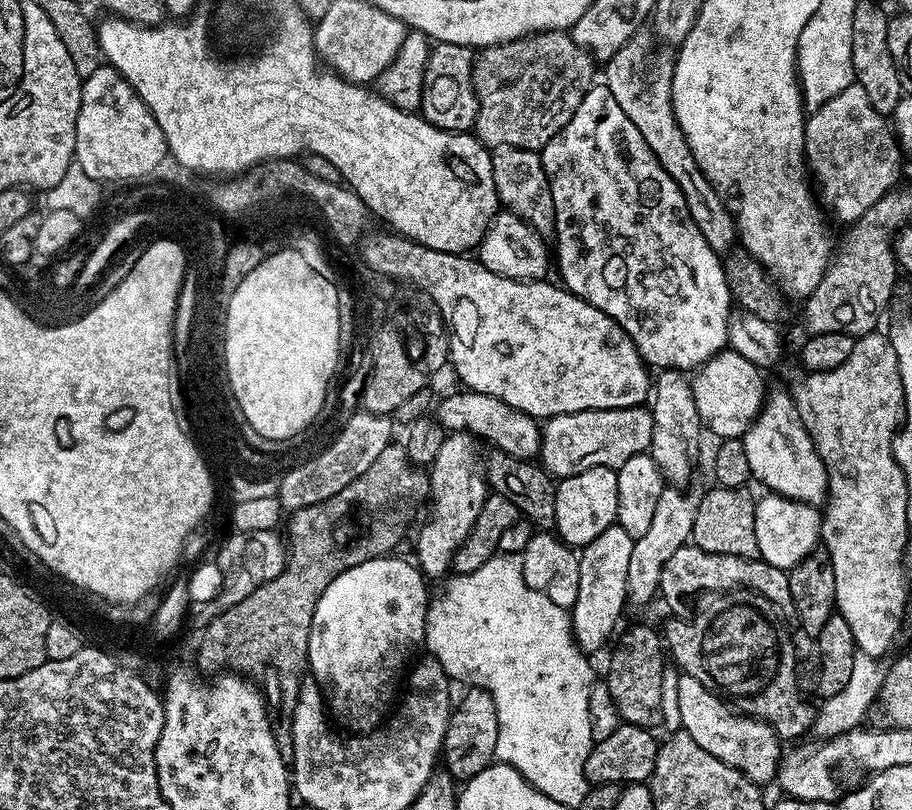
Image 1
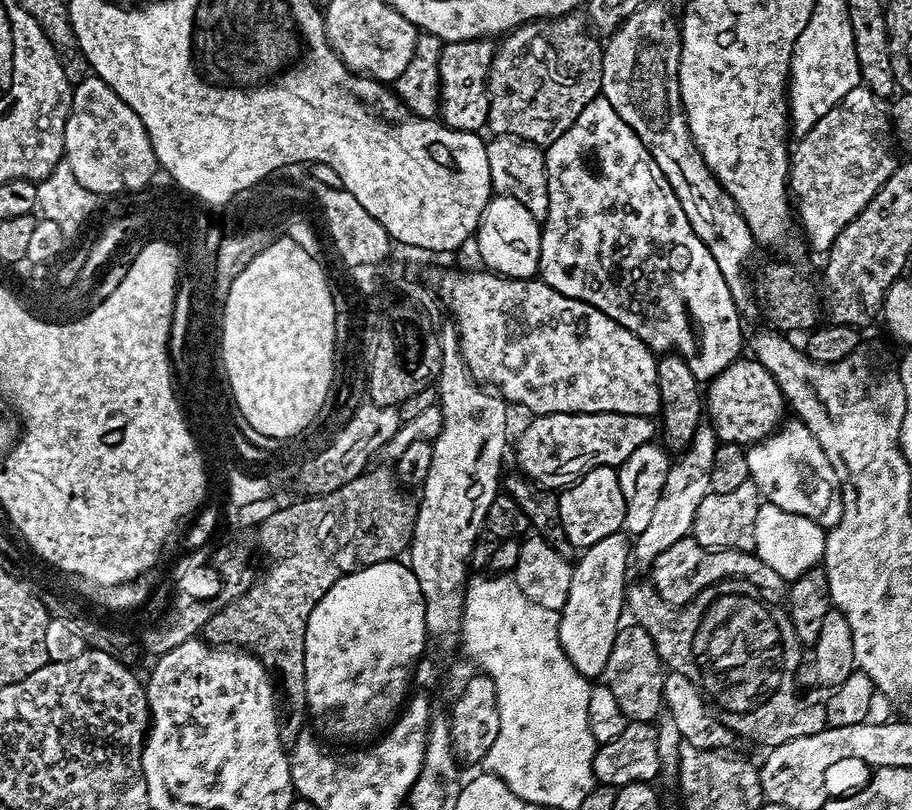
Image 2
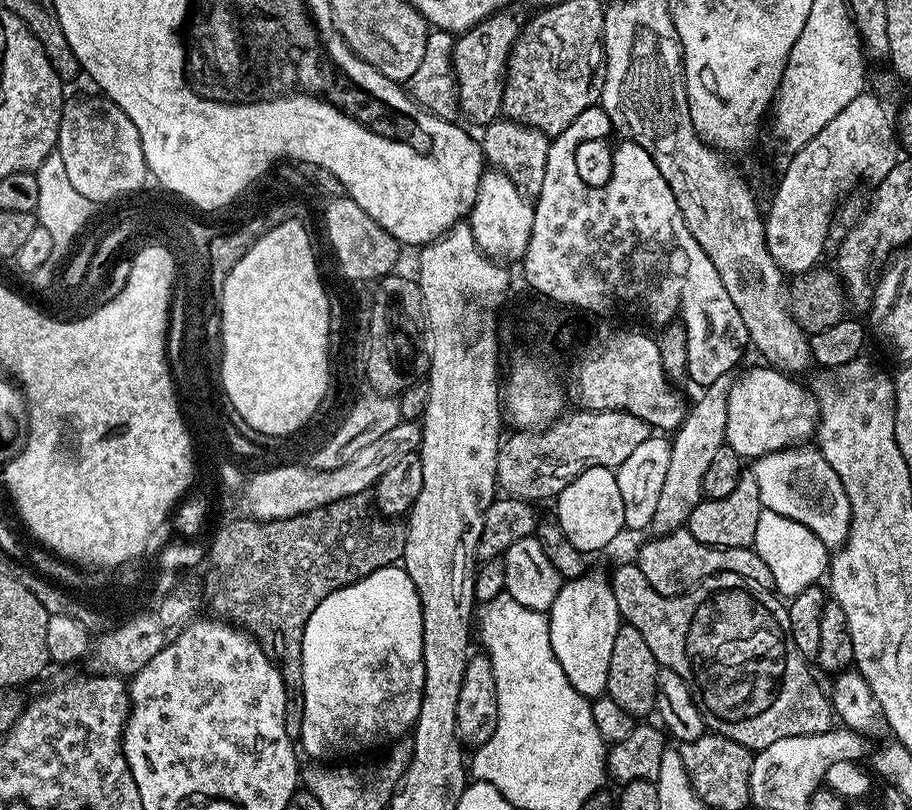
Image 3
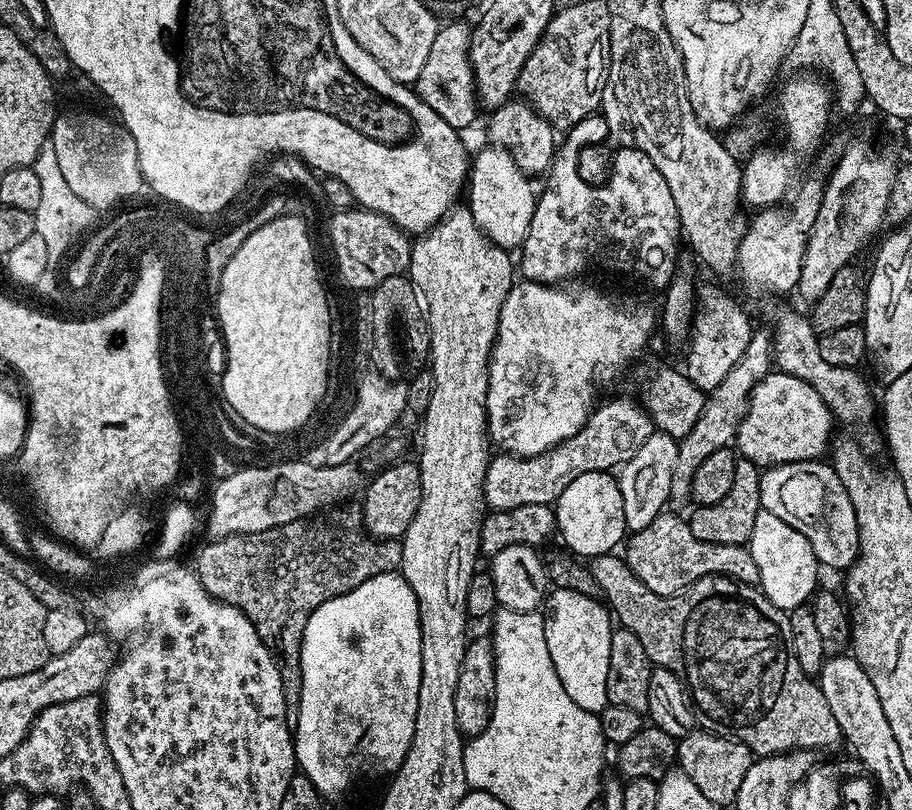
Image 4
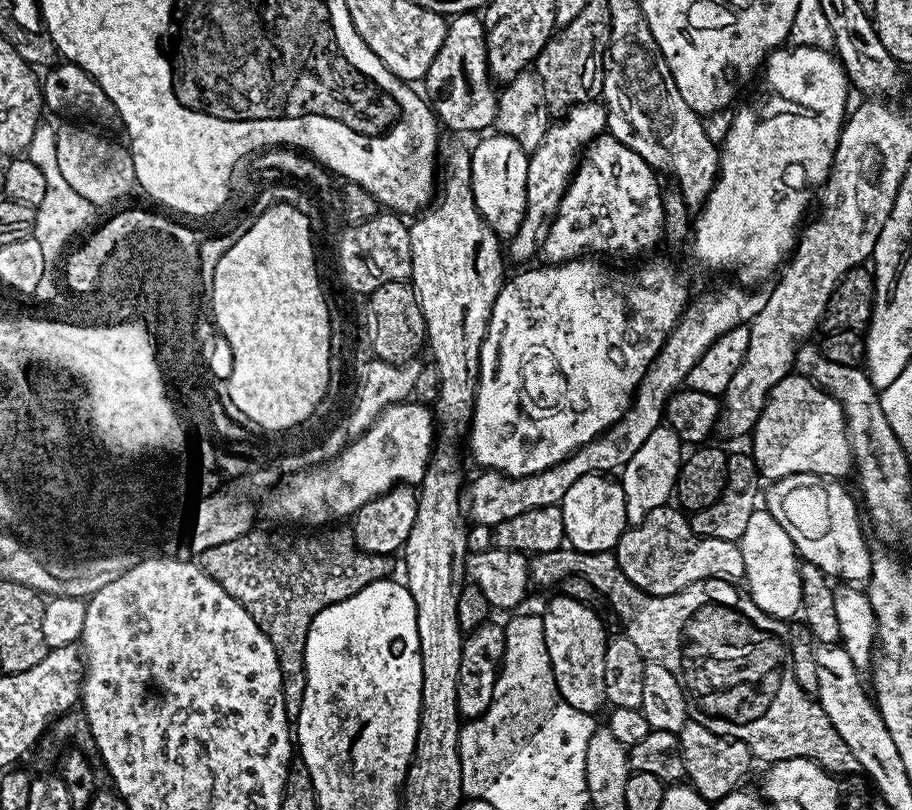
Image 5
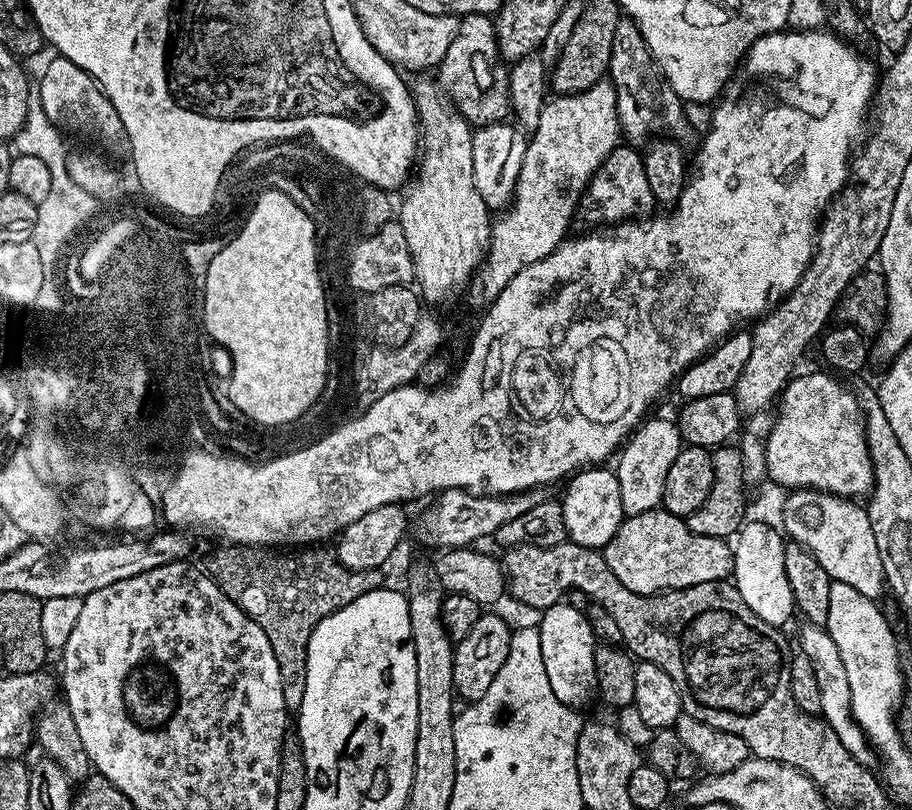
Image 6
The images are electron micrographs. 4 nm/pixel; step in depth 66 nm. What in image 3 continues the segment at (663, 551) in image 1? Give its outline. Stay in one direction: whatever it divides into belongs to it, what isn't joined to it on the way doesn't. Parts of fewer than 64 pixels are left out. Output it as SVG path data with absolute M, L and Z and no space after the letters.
M728 376L718 378L718 382L707 385L704 397L689 407L684 415L682 426L671 437L670 467L666 470L666 479L662 482L662 494L658 506L654 509L654 518L650 528L656 536L665 536L668 532L685 527L692 511L697 508L704 496L703 475L710 467L714 454L725 445L726 434L726 398L728 397Z

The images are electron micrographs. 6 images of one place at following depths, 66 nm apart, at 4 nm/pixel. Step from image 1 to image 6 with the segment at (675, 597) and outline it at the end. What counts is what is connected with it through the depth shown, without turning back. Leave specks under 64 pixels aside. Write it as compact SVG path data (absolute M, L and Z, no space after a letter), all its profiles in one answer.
M663 507L625 516L618 526L618 534L602 549L614 578L626 590L643 596L698 586L702 582L727 581L732 576L732 550L733 545L727 539L694 534L687 519L676 517Z

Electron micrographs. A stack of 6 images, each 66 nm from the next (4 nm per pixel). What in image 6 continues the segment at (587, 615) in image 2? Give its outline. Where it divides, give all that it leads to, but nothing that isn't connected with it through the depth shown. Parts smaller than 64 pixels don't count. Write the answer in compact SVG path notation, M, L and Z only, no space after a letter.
M568 602L543 609L541 616L538 621L539 642L550 688L563 705L582 708L592 698L594 700L599 691L594 664L598 640L594 636L590 620L579 607Z

